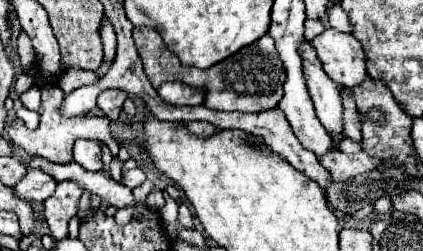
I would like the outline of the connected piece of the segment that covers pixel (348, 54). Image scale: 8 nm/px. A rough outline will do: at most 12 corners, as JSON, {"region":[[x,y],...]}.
{"region":[[325,28],[309,44],[327,76],[351,88],[367,76],[353,34]]}

